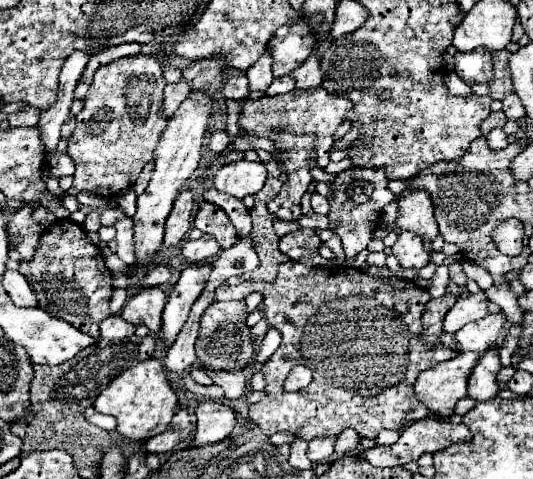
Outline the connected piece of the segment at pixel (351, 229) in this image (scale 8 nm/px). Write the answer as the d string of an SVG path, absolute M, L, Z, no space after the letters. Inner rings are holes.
M352 166L352 168L340 172L332 182L328 182L328 186L332 188L332 196L328 198L330 200L328 220L334 220L334 222L330 222L332 224L330 228L342 238L342 246L344 246L344 252L346 252L346 262L352 264L354 256L360 250L364 250L368 246L368 242L372 240L372 234L378 228L380 218L382 218L382 208L388 202L396 200L396 196L388 188L388 176L386 176L384 168L360 168L360 166ZM352 182L370 182L374 186L374 192L372 192L372 196L370 196L370 200L366 204L356 204L348 196L348 186Z

